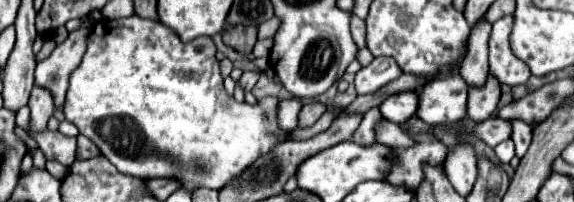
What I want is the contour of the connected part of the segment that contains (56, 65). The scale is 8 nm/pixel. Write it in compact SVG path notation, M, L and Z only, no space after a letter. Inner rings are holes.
M84 20L84 26L80 30L70 32L68 38L62 44L58 44L46 60L36 64L34 84L50 90L56 106L64 104L64 96L68 90L68 78L84 56L84 42L86 42L84 38L88 36L90 26L92 22Z

